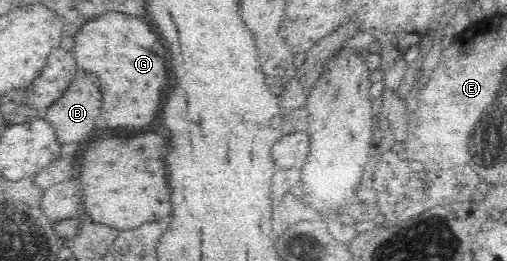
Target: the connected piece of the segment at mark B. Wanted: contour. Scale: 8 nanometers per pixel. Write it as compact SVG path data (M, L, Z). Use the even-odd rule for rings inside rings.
M78 70L76 78L70 84L70 88L66 90L66 94L58 102L54 102L54 106L43 111L46 112L44 119L54 125L60 143L70 144L83 141L87 137L86 134L90 134L101 123L102 89L100 88L100 78L96 78L96 74Z

